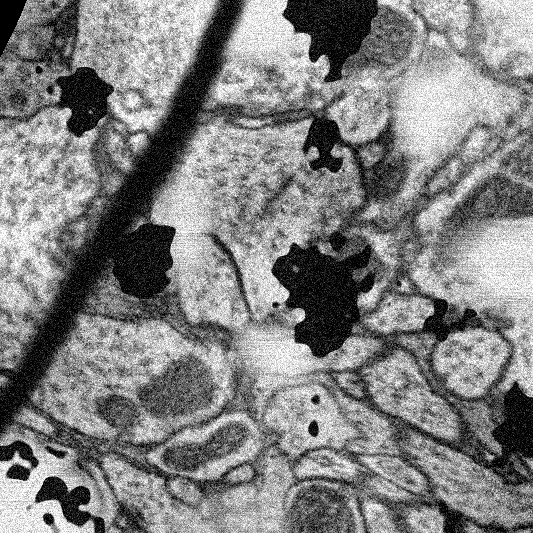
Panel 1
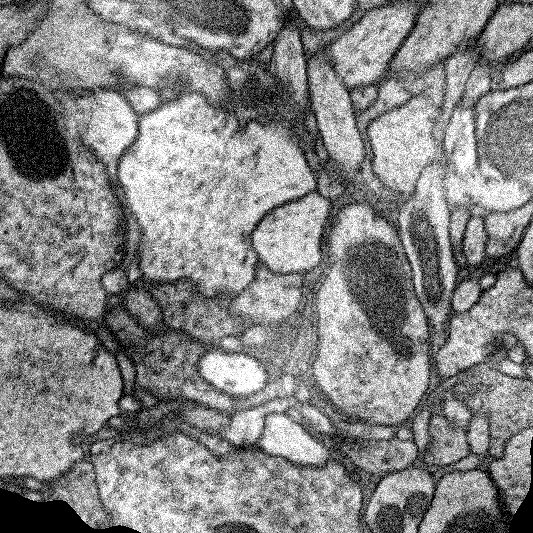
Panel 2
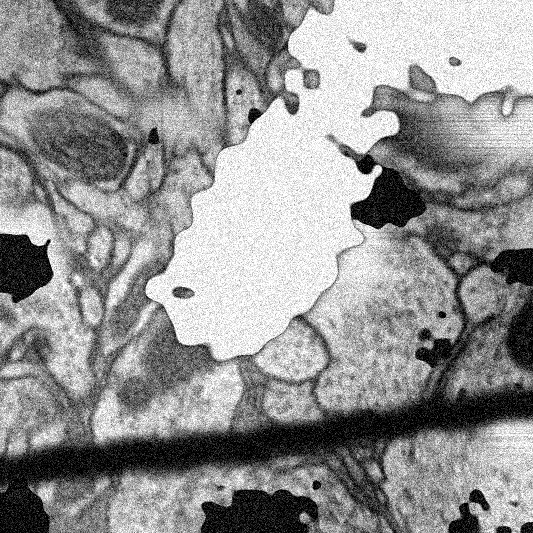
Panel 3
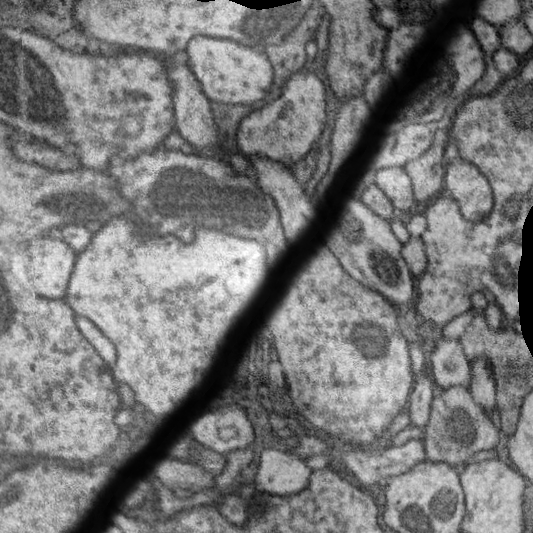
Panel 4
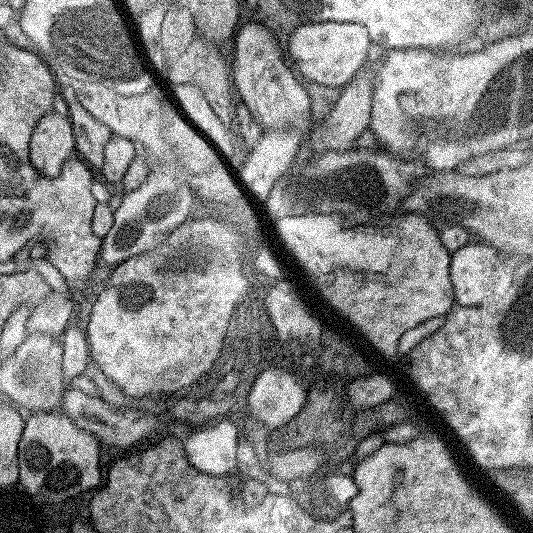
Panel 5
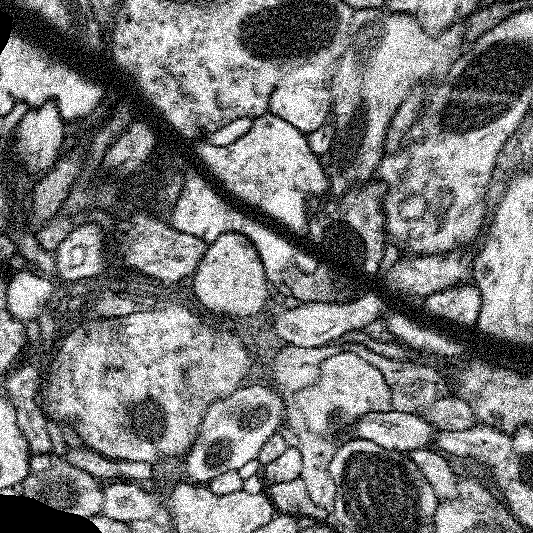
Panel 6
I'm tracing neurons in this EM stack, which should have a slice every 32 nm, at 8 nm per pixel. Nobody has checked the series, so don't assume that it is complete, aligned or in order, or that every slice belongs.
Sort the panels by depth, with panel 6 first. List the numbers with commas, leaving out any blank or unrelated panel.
6, 4, 5, 1, 3, 2

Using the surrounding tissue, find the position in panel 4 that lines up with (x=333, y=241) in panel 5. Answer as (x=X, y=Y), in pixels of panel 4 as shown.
(x=198, y=259)

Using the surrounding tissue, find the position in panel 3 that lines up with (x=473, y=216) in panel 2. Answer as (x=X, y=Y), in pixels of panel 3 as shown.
(x=109, y=229)

